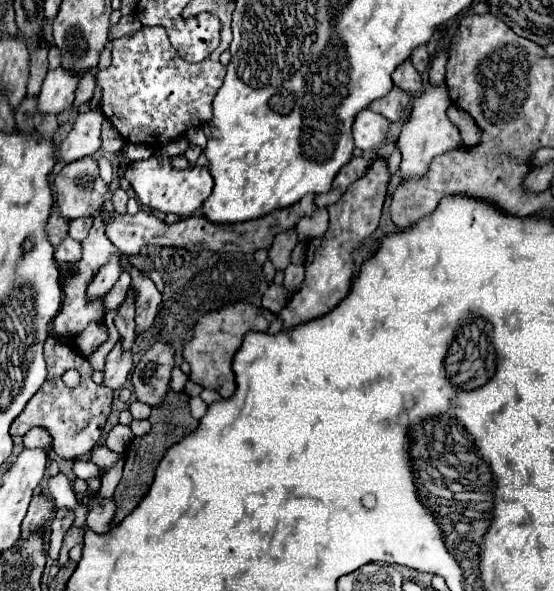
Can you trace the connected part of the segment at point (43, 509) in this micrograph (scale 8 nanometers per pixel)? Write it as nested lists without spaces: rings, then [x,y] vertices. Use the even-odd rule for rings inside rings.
[[[44,495],[32,497],[32,503],[28,507],[28,513],[26,513],[24,521],[22,521],[22,537],[32,535],[40,527],[48,527],[52,515],[54,515],[52,501],[48,501]]]

